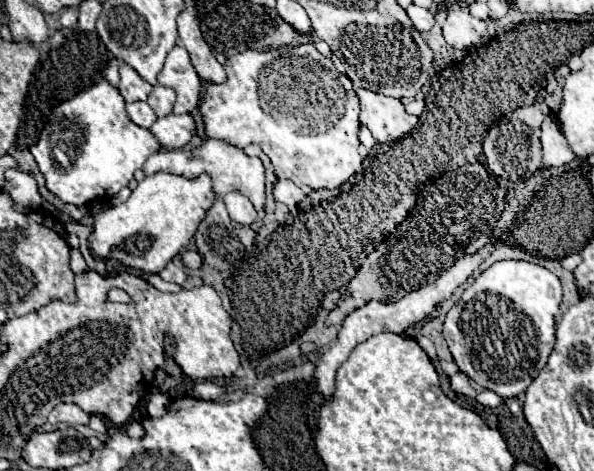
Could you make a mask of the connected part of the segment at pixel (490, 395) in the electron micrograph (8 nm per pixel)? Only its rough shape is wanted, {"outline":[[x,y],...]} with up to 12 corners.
{"outline":[[483,390],[477,402],[497,408],[503,402],[495,392]]}

